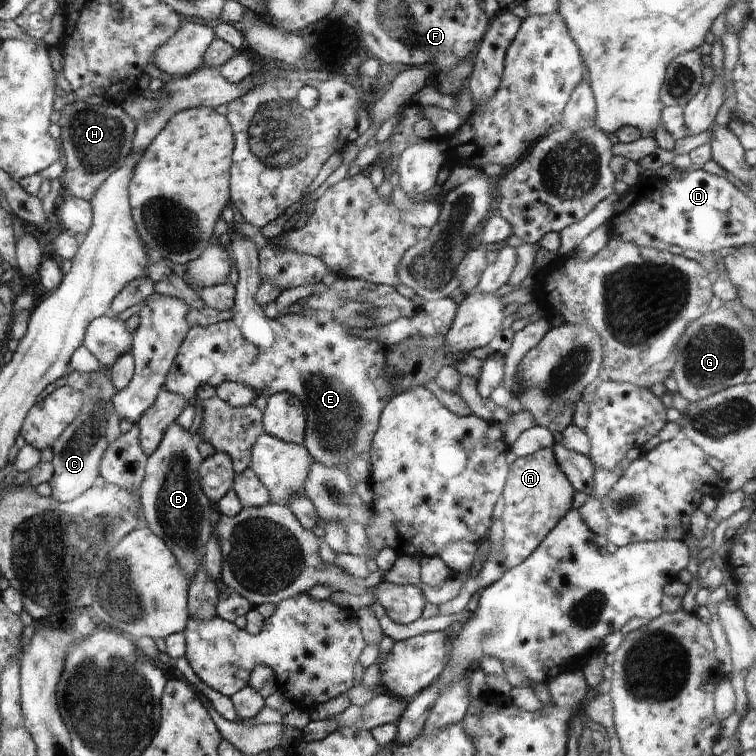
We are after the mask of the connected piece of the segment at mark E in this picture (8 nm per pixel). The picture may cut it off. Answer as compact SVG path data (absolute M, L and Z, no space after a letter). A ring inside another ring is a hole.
M236 231L228 251L239 274L235 285L235 303L231 308L232 318L210 326L194 325L189 328L166 375L164 389L181 394L188 402L192 402L195 390L201 384L216 388L226 381L249 386L256 394L266 397L282 391L289 392L304 403L307 418L304 445L314 462L346 469L362 454L367 457L382 409L395 396L385 372L387 347L357 335L352 330L354 327L335 319L330 311L307 310L269 319L255 299L263 281L259 275L260 251L252 240Z

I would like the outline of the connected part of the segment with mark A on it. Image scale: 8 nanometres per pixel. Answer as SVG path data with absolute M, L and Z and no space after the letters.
M542 449L526 458L517 458L509 466L507 481L503 488L504 510L503 555L507 569L518 566L537 549L550 530L572 509L575 488L560 470L552 449Z

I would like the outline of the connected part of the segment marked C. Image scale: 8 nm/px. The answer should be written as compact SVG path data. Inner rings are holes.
M102 368L97 373L88 373L90 375L89 385L80 391L84 402L79 416L64 429L62 434L58 435L57 440L51 446L54 453L54 459L51 462L53 475L48 483L52 488L51 497L58 502L65 503L74 500L86 492L100 476L101 458L108 446L105 435L106 407L112 404L112 395L116 393L112 381L106 378L106 371L106 368Z

